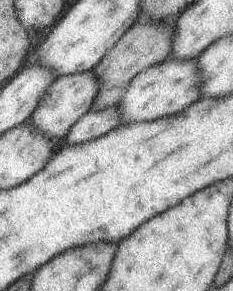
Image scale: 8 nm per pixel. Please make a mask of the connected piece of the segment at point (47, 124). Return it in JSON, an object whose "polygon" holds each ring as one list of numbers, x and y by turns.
{"polygon":[[94,70,80,73,61,75,46,89,40,103,30,118,37,130,45,133,47,138,55,141,63,138,70,131,70,128,89,111,93,110,93,104,102,82,94,74]]}

